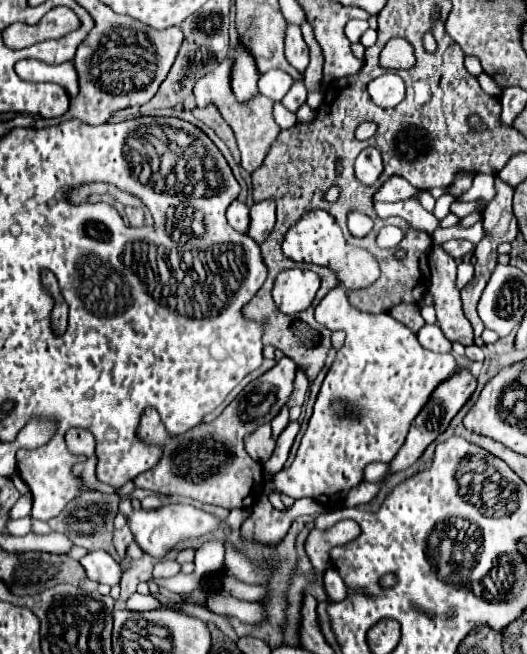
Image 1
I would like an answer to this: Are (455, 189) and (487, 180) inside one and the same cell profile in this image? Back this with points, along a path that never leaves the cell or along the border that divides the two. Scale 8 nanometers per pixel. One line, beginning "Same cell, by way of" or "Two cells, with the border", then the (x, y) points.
Two cells, with the border (458, 198), (459, 195), (466, 193), (471, 188), (473, 180), (472, 176)

